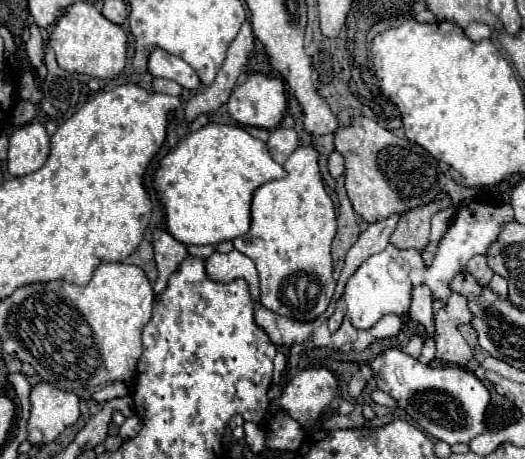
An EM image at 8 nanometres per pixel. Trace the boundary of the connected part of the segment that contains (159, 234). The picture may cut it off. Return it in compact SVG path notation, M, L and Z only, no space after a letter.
M154 230L154 256L156 256L156 268L158 268L158 280L154 284L156 302L160 300L160 294L166 290L168 278L172 272L178 270L180 262L188 256L186 246L174 240L166 230Z

